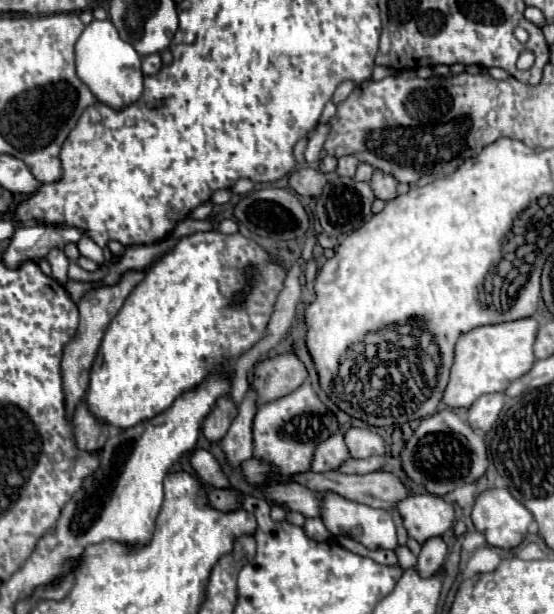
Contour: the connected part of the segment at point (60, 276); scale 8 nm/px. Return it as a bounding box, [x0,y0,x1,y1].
[47,248,69,284]

